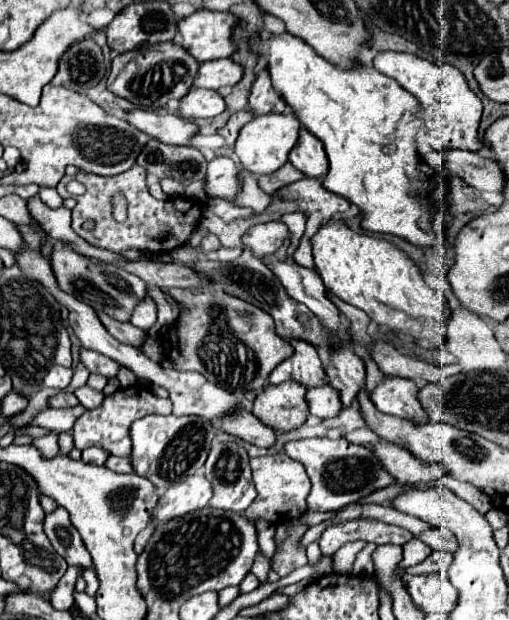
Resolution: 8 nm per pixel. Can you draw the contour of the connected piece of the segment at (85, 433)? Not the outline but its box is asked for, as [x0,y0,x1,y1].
[73,384,173,456]

